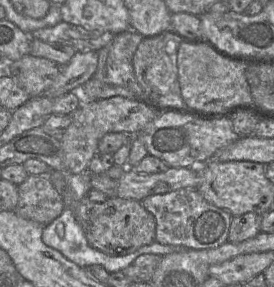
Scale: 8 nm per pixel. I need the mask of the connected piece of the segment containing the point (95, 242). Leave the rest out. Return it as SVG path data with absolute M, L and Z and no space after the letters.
M85 197L73 204L73 212L89 244L109 255L120 256L135 252L154 243L156 239L155 217L135 199L109 197L103 202L93 202Z

